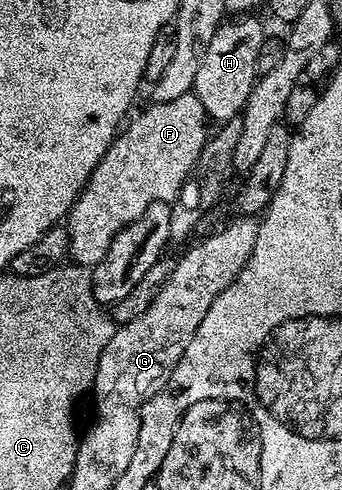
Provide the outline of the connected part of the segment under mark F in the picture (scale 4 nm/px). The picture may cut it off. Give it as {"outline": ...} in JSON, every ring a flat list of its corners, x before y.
{"outline":[[195,93,178,96,178,100,152,102,132,123,130,122,117,133,106,156,102,156,102,160,98,160,94,172,90,172,82,192,76,197,76,203,68,209,66,219,68,258,75,265,89,268,97,266,102,260,102,256,106,256,114,236,118,236,118,232,122,228,126,228,138,216,142,216,142,212,146,212,146,208,150,208,150,204,155,202,171,204,175,201,185,180,190,176,199,153,202,152,204,142,210,137,208,113,202,108]]}

